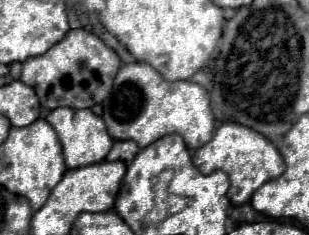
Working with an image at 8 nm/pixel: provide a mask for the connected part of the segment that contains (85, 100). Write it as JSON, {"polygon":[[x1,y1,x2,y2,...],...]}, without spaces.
{"polygon":[[71,29,47,53,31,57,23,63,21,81,35,89,45,109,57,109,57,107,89,109,101,103,111,93,113,77,117,75,119,65,121,61,117,53,109,49,99,37,87,33,85,29]]}

